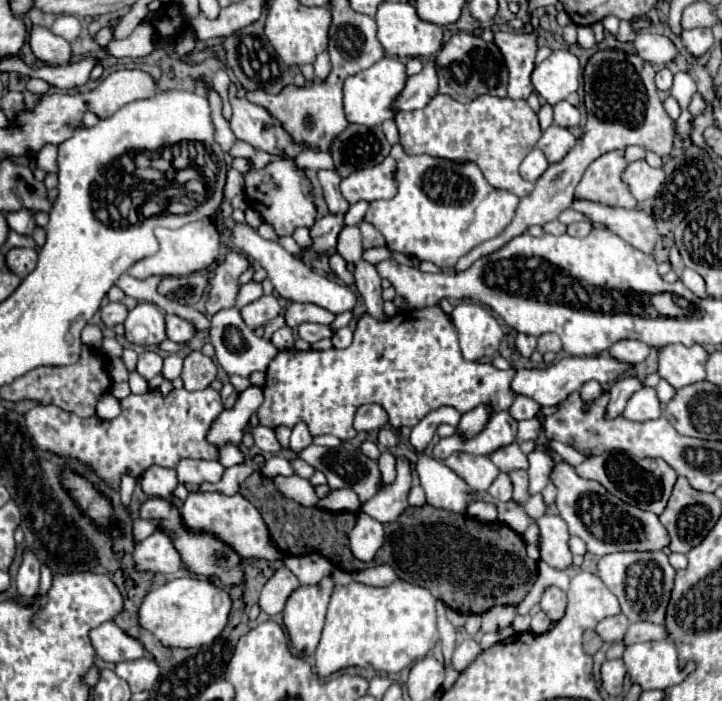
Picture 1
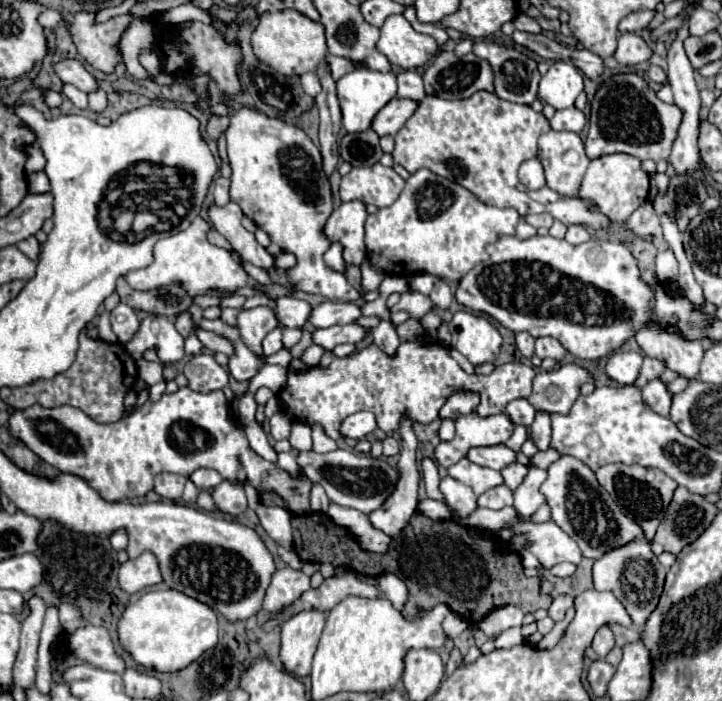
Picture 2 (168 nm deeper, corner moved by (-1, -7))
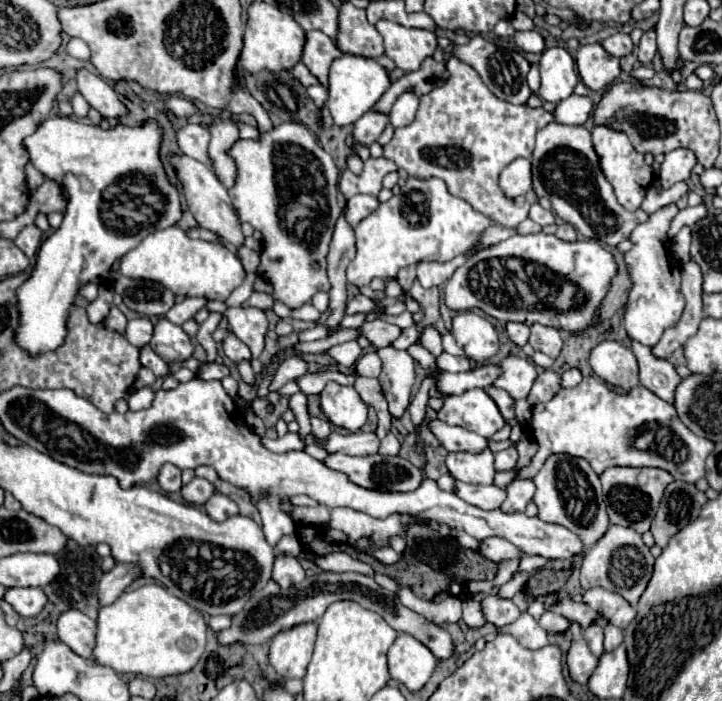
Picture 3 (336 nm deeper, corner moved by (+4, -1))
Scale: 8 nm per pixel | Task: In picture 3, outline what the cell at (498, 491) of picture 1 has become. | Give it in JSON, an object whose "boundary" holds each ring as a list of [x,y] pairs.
{"boundary":[[[455,480],[453,490],[461,500],[481,508],[481,510],[497,510],[505,500],[505,490],[497,486],[479,486],[479,484],[463,484]]]}

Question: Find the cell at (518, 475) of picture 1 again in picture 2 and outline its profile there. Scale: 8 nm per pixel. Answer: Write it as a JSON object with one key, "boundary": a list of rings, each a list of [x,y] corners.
{"boundary":[[[514,462],[514,464],[510,464],[510,466],[506,466],[506,468],[502,470],[504,484],[506,484],[510,490],[516,490],[516,486],[520,486],[520,482],[524,482],[526,474],[528,474],[528,468],[522,466],[522,464],[518,464],[518,462]]]}

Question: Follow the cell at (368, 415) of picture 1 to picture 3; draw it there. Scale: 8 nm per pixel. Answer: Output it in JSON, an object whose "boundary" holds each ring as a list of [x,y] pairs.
{"boundary":[[[327,382],[319,394],[319,408],[331,424],[351,432],[357,432],[367,422],[367,404],[359,398],[353,386]]]}

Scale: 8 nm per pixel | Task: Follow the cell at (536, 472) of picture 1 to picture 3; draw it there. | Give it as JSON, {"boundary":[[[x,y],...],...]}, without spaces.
{"boundary":[[[513,480],[507,486],[507,500],[501,504],[503,512],[523,512],[535,492],[533,480]]]}

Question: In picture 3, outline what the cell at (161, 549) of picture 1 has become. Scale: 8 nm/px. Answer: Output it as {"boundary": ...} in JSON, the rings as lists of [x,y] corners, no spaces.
{"boundary":[[[115,564],[111,572],[107,572],[101,580],[99,580],[99,590],[97,590],[97,598],[99,598],[99,606],[107,606],[113,604],[119,594],[137,578],[137,570],[131,564]]]}

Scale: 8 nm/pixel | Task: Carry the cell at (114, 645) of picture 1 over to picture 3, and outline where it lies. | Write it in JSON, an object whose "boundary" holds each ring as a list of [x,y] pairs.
{"boundary":[[[67,610],[57,620],[57,636],[75,654],[91,658],[91,650],[95,646],[95,620],[79,610]]]}

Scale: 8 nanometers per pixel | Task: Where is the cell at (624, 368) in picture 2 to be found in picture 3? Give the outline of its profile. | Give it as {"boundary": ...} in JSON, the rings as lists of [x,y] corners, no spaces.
{"boundary":[[[605,340],[591,350],[589,364],[593,372],[603,378],[607,384],[629,392],[639,386],[639,368],[631,348],[621,346],[619,342]]]}

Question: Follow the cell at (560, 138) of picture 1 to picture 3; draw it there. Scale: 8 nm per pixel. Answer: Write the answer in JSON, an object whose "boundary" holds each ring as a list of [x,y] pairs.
{"boundary":[[[559,122],[547,124],[537,132],[537,146],[531,158],[533,192],[537,198],[547,198],[553,212],[575,226],[575,230],[607,246],[617,246],[627,240],[633,228],[645,222],[649,216],[643,210],[625,210],[613,194],[611,184],[599,172],[599,158],[591,144],[591,132],[585,126],[565,126]]]}

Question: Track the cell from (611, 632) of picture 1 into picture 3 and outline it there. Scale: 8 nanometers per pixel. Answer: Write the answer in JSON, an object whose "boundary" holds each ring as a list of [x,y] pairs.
{"boundary":[[[593,624],[589,628],[583,630],[583,638],[587,640],[589,644],[589,650],[595,654],[595,656],[601,656],[603,654],[603,628]]]}

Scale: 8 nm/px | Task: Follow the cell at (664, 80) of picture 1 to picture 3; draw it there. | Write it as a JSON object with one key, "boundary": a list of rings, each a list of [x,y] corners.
{"boundary":[[[649,30],[641,36],[641,42],[639,42],[639,62],[641,64],[651,64],[653,56],[657,52],[657,46],[655,46],[655,30]]]}

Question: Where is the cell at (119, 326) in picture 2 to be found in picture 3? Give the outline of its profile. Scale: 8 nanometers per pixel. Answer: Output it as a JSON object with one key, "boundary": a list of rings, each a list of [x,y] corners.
{"boundary":[[[135,318],[135,320],[129,320],[127,324],[127,340],[137,346],[137,348],[143,348],[145,344],[149,344],[151,336],[153,336],[153,322],[149,318]]]}

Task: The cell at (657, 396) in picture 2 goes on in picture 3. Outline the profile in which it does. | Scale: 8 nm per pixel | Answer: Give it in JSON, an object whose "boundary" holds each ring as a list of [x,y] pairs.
{"boundary":[[[631,340],[631,350],[639,362],[639,382],[647,390],[655,392],[661,400],[673,404],[673,394],[681,376],[675,372],[675,366],[667,360],[659,360],[653,356],[651,346],[643,346],[637,340]]]}

